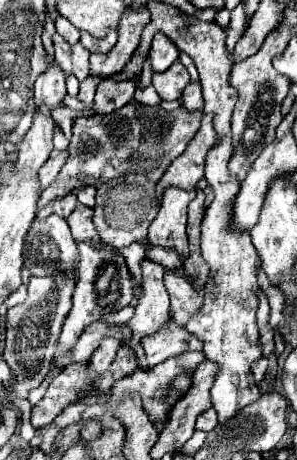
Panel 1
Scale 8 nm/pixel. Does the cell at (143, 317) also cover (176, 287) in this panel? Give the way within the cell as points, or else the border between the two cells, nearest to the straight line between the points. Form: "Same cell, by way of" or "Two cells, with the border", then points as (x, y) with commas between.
Two cells, with the border (166, 269), (163, 281), (165, 284), (165, 289), (167, 290), (170, 299), (171, 319)

